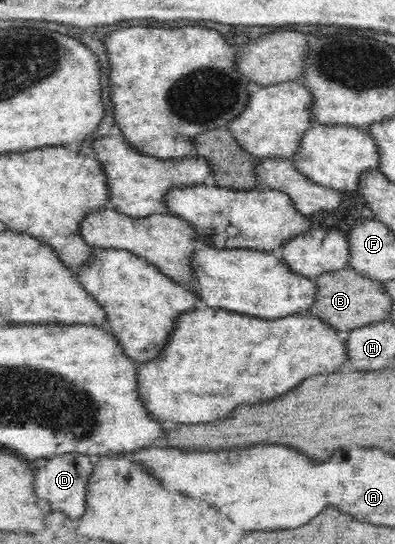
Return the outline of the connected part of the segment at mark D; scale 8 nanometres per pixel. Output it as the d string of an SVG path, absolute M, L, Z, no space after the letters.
M84 455L54 456L42 471L36 473L34 493L52 505L52 511L62 511L70 519L80 519L86 511L86 485L93 474L93 465Z

